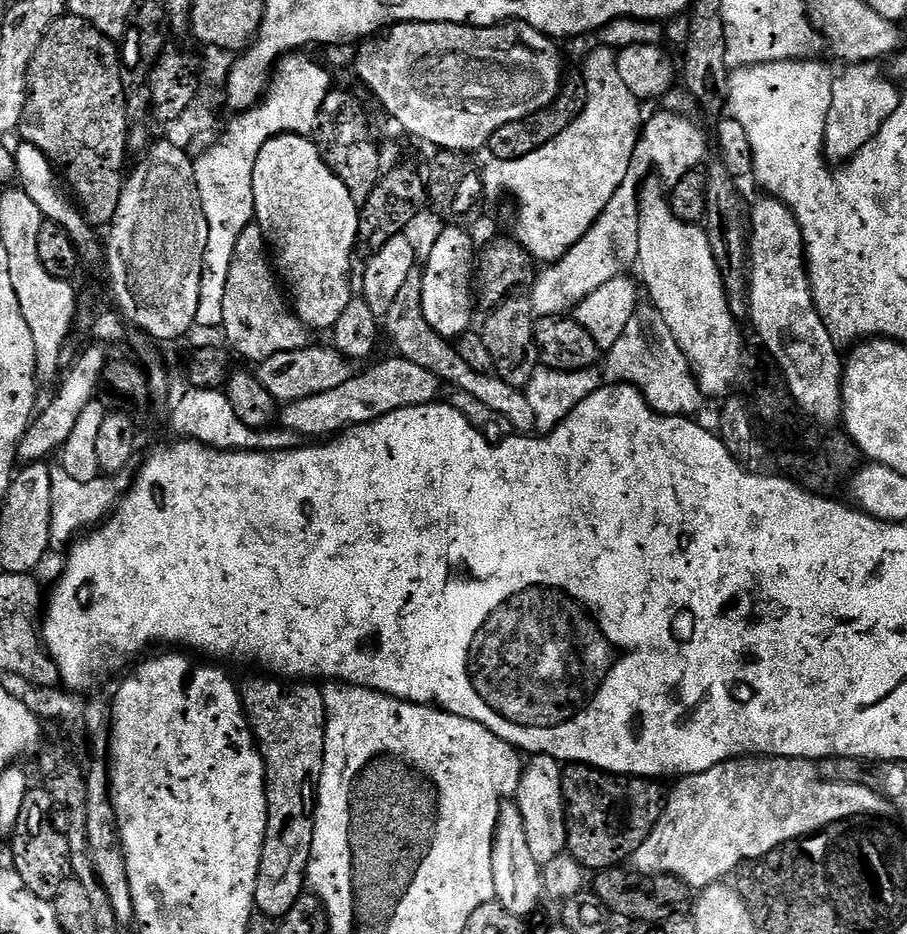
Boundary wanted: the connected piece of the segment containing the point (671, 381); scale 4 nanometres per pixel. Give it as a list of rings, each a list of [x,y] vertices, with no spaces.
[[[637,314],[630,318],[621,338],[606,352],[602,360],[603,379],[610,384],[633,384],[646,398],[648,405],[661,416],[695,417],[706,397],[688,365],[688,359],[670,338],[655,340],[648,333],[642,316]]]

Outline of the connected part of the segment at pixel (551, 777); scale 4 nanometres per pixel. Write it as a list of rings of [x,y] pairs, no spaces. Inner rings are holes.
[[[532,756],[529,761],[524,764],[524,773],[520,775],[520,789],[514,800],[520,806],[526,826],[526,842],[534,854],[534,862],[544,865],[565,855],[568,847],[568,817],[564,815],[562,764],[553,756]]]

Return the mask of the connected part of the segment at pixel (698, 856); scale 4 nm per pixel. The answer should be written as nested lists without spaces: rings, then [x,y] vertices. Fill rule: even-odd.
[[[745,756],[727,760],[702,774],[677,779],[675,784],[676,789],[667,793],[660,821],[654,826],[650,838],[638,846],[631,863],[637,872],[676,876],[679,880],[685,880],[693,890],[703,890],[721,883],[745,862],[757,860],[788,840],[811,836],[813,832],[839,820],[853,820],[856,816],[880,818],[890,808],[884,797],[862,783],[839,784],[824,780],[813,761],[785,756]]]

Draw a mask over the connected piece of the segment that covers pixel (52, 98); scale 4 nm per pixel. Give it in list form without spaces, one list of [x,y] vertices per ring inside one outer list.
[[[65,14],[56,20],[42,38],[28,67],[26,110],[18,129],[23,142],[32,143],[44,153],[66,184],[68,179],[75,203],[92,226],[111,225],[116,217],[126,179],[124,159],[130,156],[128,98],[123,88],[125,69],[120,66],[120,52],[116,47],[110,37],[81,16]]]

